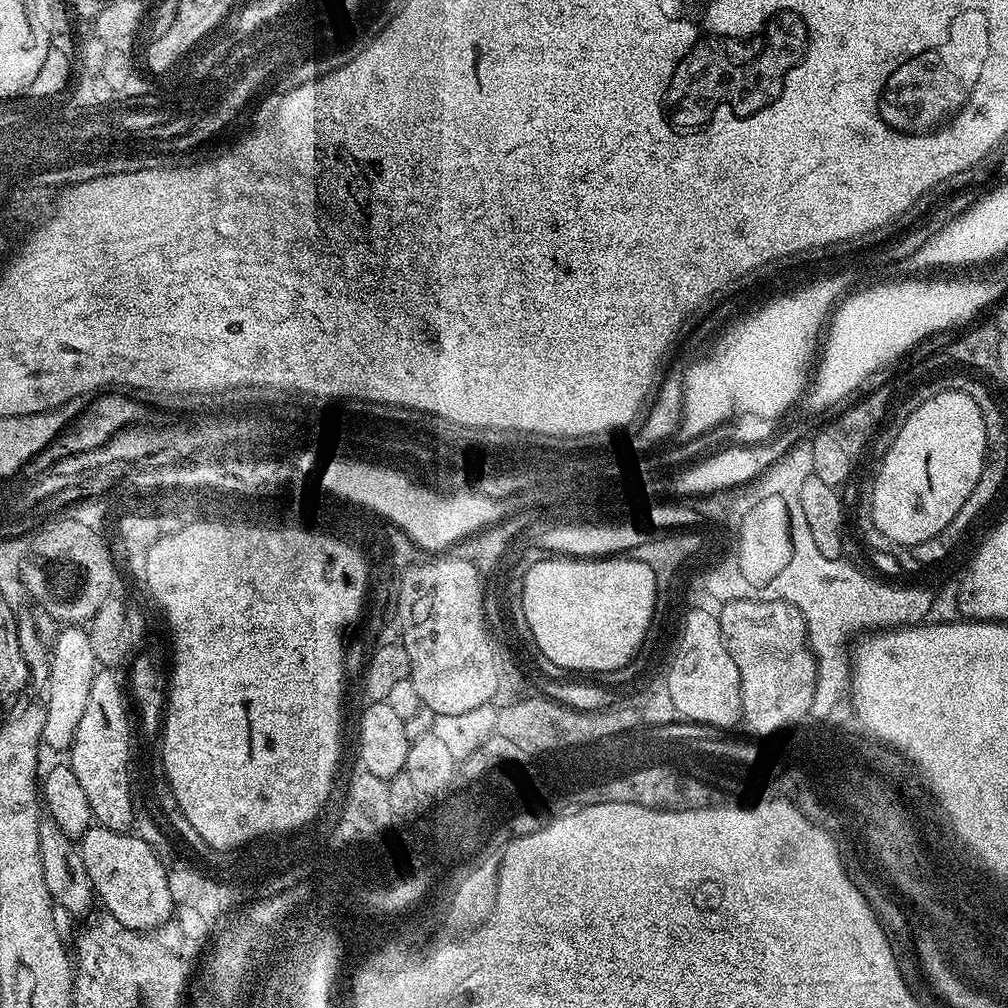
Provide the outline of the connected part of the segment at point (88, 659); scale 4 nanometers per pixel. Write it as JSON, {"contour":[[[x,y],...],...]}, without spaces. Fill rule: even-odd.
{"contour":[[[64,626],[57,631],[56,640],[50,646],[50,678],[46,685],[48,700],[43,701],[46,710],[46,726],[44,727],[43,743],[52,748],[71,749],[74,730],[78,730],[78,722],[82,719],[82,713],[86,711],[86,702],[90,699],[90,682],[94,682],[98,671],[94,646],[90,646],[90,638],[87,631],[80,626]]]}

